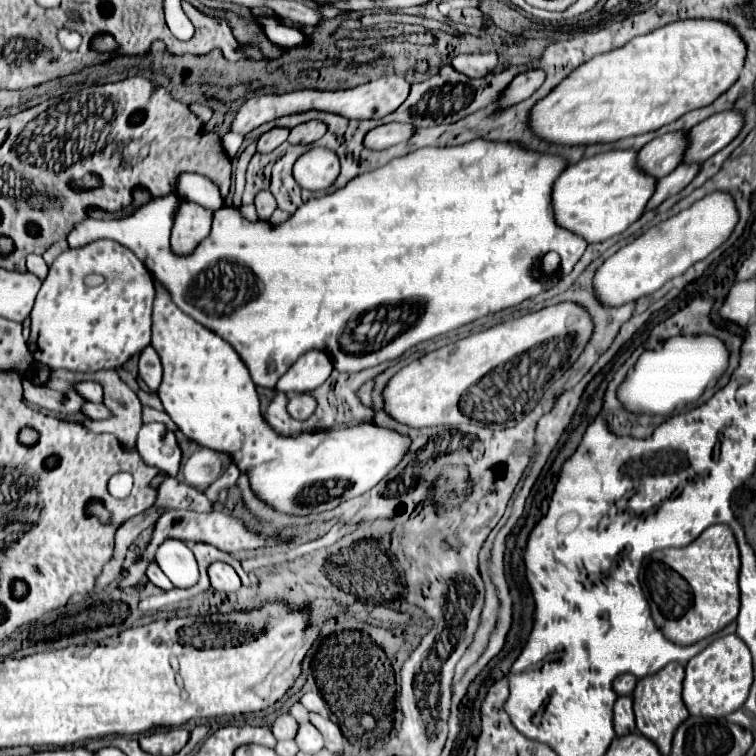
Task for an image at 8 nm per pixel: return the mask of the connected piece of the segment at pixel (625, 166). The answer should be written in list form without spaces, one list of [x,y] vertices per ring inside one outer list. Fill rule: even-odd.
[[[608,150],[570,164],[554,184],[554,218],[560,226],[582,234],[590,244],[622,234],[642,218],[658,178],[638,166],[638,150]]]

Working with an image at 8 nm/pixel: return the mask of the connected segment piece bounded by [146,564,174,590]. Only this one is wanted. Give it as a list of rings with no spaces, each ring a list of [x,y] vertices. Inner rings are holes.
[[[150,564],[150,566],[148,566],[146,576],[148,576],[148,580],[150,580],[154,586],[158,586],[158,588],[162,588],[162,590],[172,590],[172,588],[174,588],[172,582],[162,574],[162,570],[158,570],[156,564]]]

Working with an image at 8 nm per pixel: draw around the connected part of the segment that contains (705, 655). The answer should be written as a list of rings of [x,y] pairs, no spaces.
[[[736,634],[716,638],[686,664],[686,678],[682,692],[684,704],[688,712],[694,716],[702,714],[706,718],[724,718],[734,710],[742,708],[742,704],[748,698],[752,680],[754,670],[748,646]]]

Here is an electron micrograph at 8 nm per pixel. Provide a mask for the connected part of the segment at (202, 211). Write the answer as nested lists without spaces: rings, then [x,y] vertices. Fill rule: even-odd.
[[[182,200],[180,208],[176,212],[174,228],[172,228],[172,240],[170,248],[178,256],[190,256],[196,246],[210,234],[210,224],[212,224],[212,214],[210,210]]]

